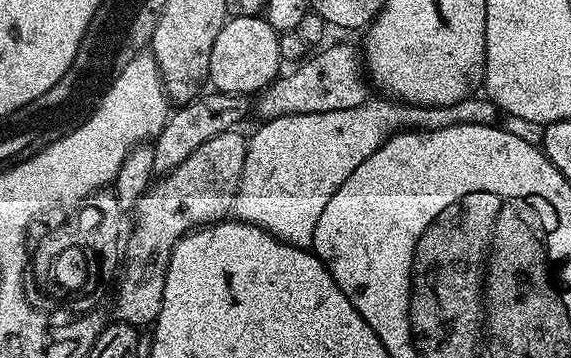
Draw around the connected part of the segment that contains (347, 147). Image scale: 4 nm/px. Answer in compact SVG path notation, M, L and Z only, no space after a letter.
M476 94L466 96L453 106L421 106L405 104L390 98L368 99L361 106L353 106L349 110L329 110L325 114L293 114L272 120L262 121L255 133L250 133L245 154L245 170L239 175L239 189L235 195L234 215L246 224L252 224L270 232L277 240L284 240L298 248L310 249L313 242L313 230L317 230L317 222L329 198L341 190L341 185L369 154L373 154L396 132L418 130L432 132L445 130L449 126L462 124L495 124L501 113L492 100Z

